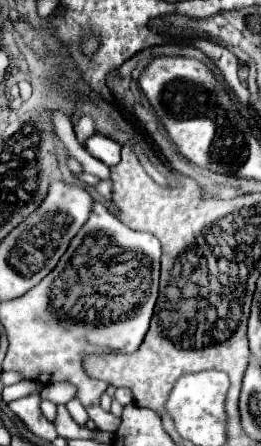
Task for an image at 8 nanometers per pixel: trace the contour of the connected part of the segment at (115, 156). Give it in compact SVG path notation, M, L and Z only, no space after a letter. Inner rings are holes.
M91 135L87 139L87 147L85 147L95 159L107 163L109 167L113 167L115 163L119 163L119 153L121 153L121 145L111 141L109 137L103 135Z

